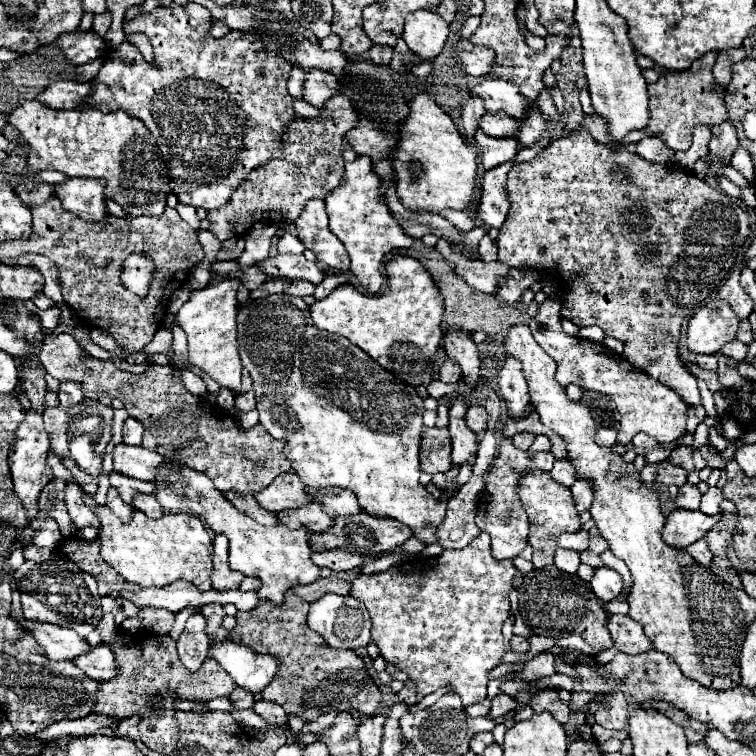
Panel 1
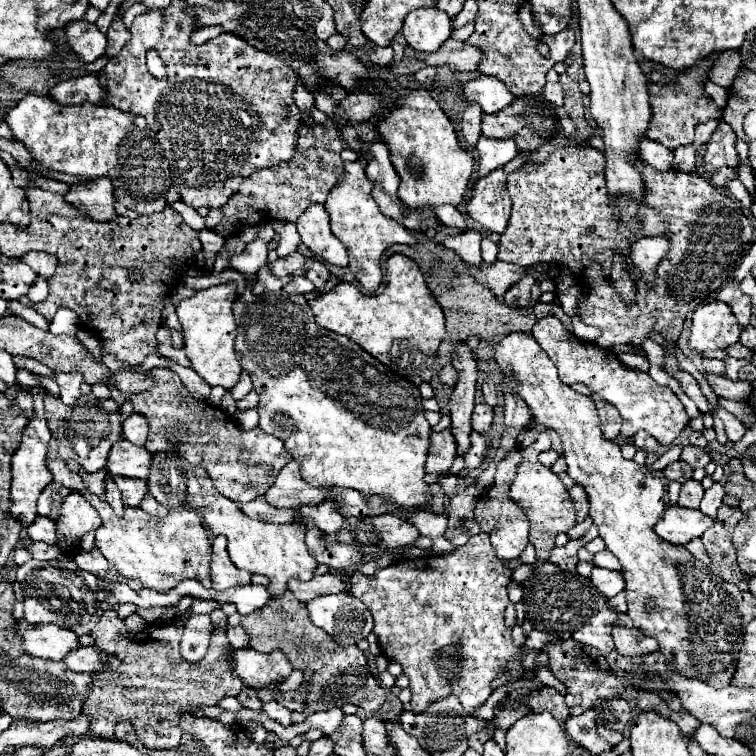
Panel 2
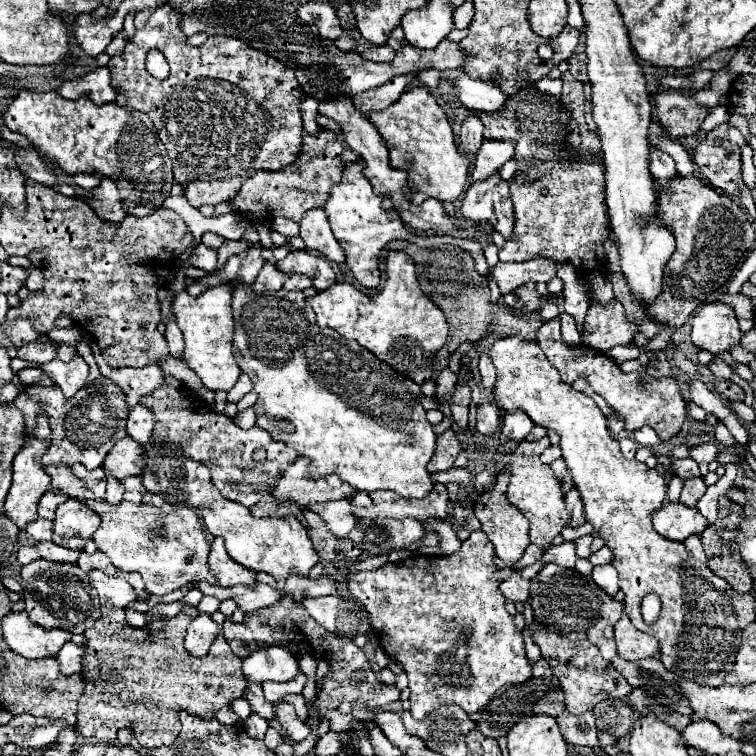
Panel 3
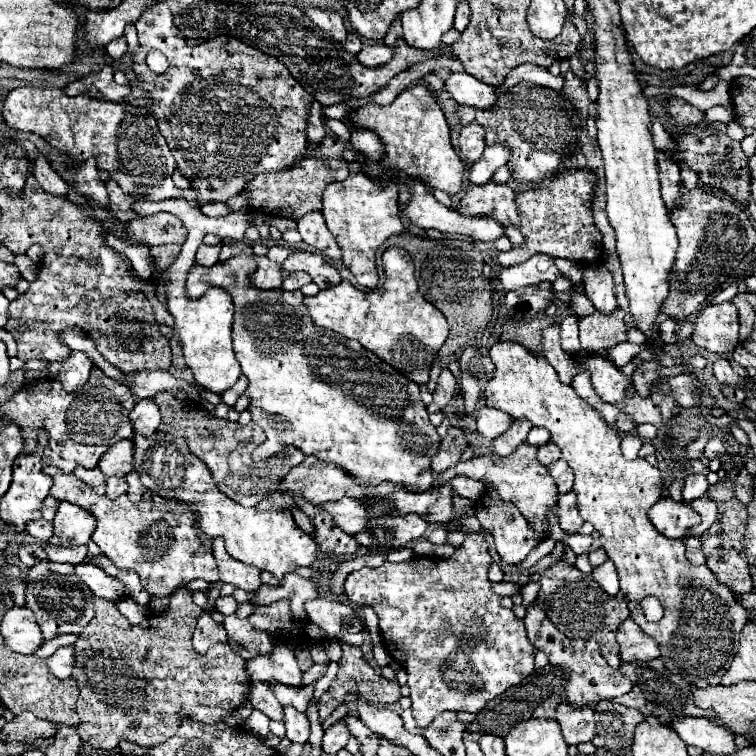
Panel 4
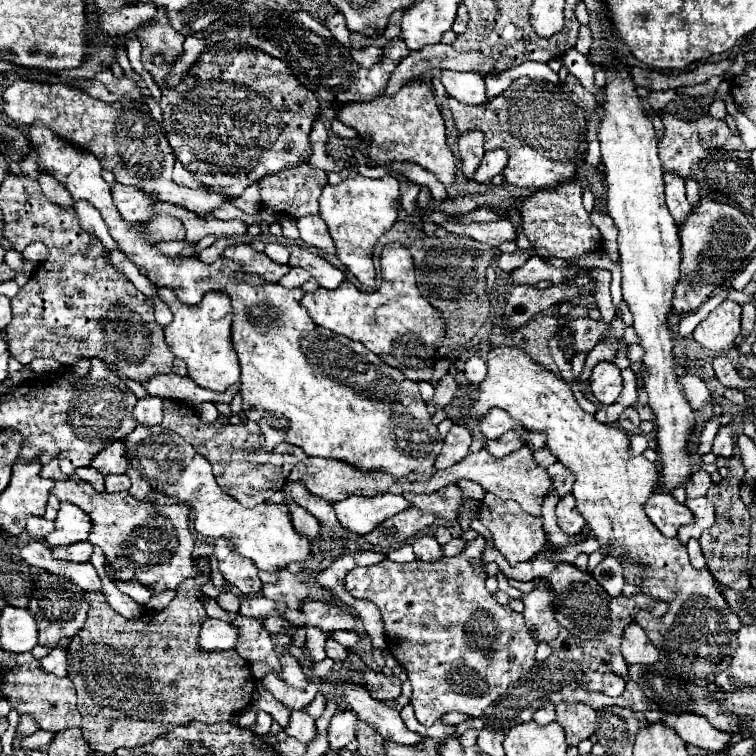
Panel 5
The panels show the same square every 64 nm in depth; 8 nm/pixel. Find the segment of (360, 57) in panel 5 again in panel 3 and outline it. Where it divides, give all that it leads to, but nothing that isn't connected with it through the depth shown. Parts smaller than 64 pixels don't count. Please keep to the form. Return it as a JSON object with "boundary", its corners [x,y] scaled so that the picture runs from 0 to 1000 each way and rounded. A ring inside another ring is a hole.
{"boundary":[[[511,58],[511,61],[492,61],[492,63],[487,63],[479,71],[479,77],[489,79],[489,82],[516,82],[521,77],[521,71],[524,69]]]}

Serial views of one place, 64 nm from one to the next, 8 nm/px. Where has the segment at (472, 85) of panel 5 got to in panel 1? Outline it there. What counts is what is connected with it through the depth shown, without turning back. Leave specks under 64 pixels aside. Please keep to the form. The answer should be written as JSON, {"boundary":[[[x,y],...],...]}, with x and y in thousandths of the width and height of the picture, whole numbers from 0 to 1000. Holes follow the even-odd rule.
{"boundary":[[[640,103],[627,119],[627,127],[640,130],[643,146],[646,148],[656,148],[656,146],[667,146],[669,151],[680,151],[680,156],[685,159],[696,159],[698,148],[704,143],[704,135],[696,132],[685,116],[680,116],[680,111],[672,111],[669,106],[659,106],[659,103]]]}

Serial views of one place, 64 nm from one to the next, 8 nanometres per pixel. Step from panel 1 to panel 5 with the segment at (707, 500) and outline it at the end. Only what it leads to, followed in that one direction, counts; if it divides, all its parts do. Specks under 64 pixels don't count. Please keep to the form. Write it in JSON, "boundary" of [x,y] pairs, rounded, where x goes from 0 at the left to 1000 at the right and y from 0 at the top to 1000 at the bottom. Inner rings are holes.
{"boundary":[[[921,659],[921,661],[910,661],[907,669],[915,675],[918,690],[899,698],[897,714],[902,720],[907,720],[913,712],[923,712],[934,698],[939,698],[944,693],[944,669],[942,669],[939,661]]]}

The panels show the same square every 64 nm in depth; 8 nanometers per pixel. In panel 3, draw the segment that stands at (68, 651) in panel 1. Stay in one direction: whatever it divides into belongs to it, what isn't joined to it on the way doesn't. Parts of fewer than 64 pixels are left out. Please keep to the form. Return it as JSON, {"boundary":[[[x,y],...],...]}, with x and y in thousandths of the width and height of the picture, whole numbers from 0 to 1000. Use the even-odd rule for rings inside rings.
{"boundary":[[[34,810],[11,812],[3,820],[3,833],[11,854],[32,870],[71,870],[74,862],[79,862],[79,857],[95,844],[95,839],[79,831],[53,831],[40,823]]]}

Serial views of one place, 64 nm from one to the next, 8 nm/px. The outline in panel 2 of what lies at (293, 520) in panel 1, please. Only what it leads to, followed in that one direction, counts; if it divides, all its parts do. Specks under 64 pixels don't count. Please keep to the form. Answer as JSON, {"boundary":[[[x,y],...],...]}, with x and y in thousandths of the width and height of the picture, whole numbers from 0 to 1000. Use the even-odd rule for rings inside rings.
{"boundary":[[[437,661],[423,664],[421,669],[402,669],[397,680],[402,688],[413,688],[418,698],[423,698],[429,706],[442,706],[455,693],[455,683],[444,675],[444,667],[439,667]]]}

